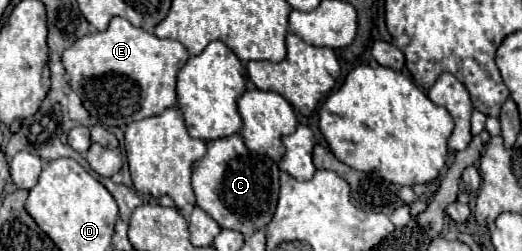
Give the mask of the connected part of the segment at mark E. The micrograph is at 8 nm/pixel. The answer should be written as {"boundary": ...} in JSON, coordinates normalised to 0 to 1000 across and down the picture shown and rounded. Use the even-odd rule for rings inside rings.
{"boundary":[[[216,72],[201,127],[151,151],[121,207],[121,263],[136,303],[136,359],[151,375],[167,446],[197,502],[243,502],[278,462],[301,462],[339,414],[331,319],[339,271],[362,239],[362,207],[339,159],[308,159],[274,112],[251,104],[239,72]]]}

